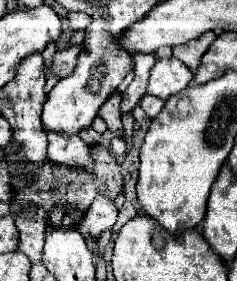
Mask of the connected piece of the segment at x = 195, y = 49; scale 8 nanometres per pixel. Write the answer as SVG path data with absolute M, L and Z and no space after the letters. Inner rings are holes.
M205 32L203 36L199 36L199 40L191 40L183 46L175 46L173 48L173 56L179 58L191 72L197 70L197 66L201 64L201 56L207 52L209 44L215 40L217 36L213 32Z

